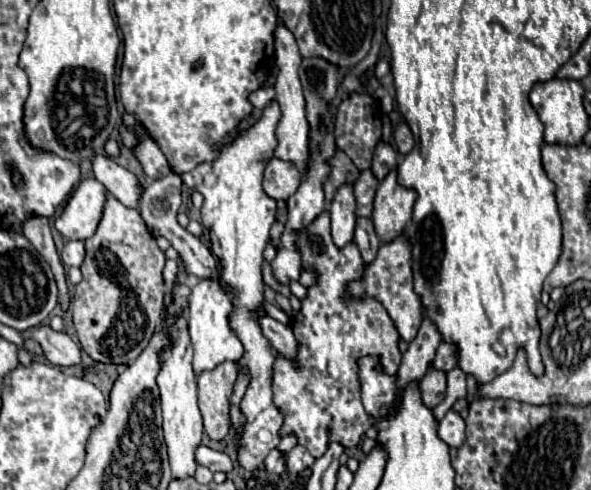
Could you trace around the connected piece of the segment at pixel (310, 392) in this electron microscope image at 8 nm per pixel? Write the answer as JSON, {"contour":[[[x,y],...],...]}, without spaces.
{"contour":[[[328,213],[316,217],[316,221],[300,231],[298,247],[302,253],[302,267],[316,267],[320,271],[320,287],[310,287],[306,299],[302,301],[302,309],[292,319],[292,331],[298,341],[296,359],[278,355],[274,361],[274,405],[284,415],[284,423],[280,427],[280,437],[290,433],[296,435],[298,443],[304,445],[316,459],[322,457],[330,443],[340,443],[342,447],[356,447],[362,435],[374,425],[374,419],[366,413],[360,397],[360,373],[358,361],[362,357],[374,357],[376,367],[386,375],[396,375],[400,367],[400,351],[398,351],[398,335],[392,319],[388,317],[382,303],[374,297],[348,297],[348,285],[364,277],[364,261],[356,243],[348,243],[344,251],[340,251],[330,237],[330,219]]]}

